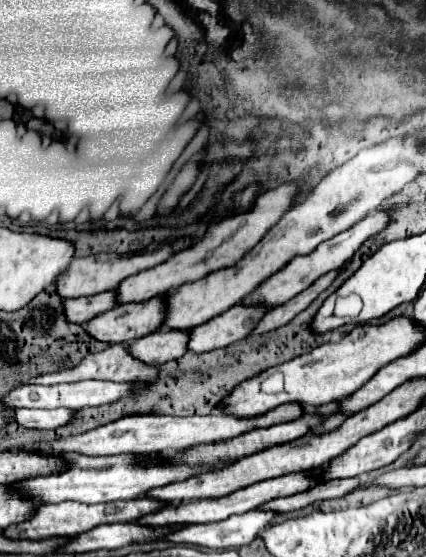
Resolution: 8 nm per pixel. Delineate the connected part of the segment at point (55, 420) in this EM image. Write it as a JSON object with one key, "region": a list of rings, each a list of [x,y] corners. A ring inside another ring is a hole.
{"region":[[[55,408],[55,410],[17,410],[17,424],[25,428],[59,428],[69,424],[75,418],[75,410],[71,408]]]}

